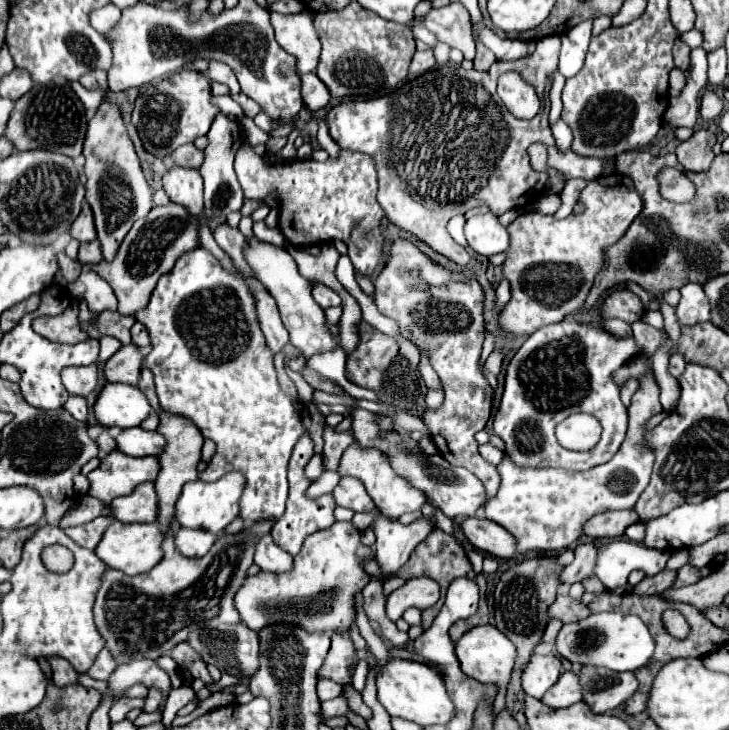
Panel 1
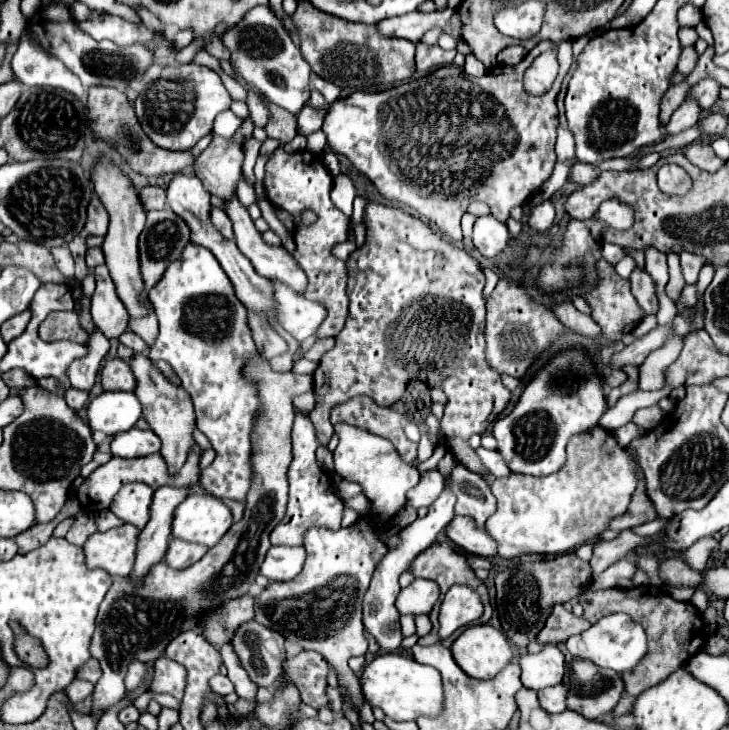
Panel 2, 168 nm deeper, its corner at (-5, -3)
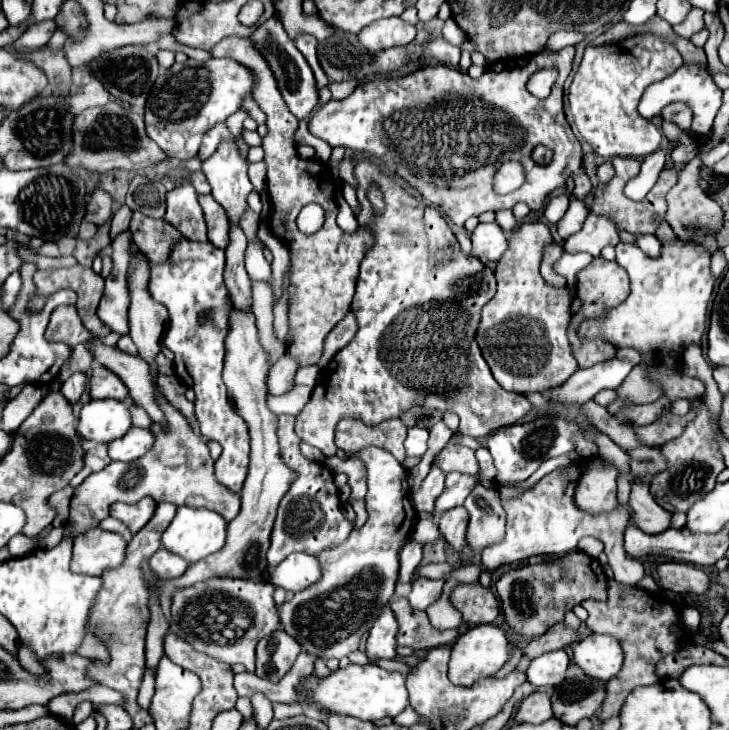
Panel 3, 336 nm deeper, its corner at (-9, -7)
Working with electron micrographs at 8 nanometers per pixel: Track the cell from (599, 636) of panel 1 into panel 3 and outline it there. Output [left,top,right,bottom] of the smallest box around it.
[574,634,624,680]

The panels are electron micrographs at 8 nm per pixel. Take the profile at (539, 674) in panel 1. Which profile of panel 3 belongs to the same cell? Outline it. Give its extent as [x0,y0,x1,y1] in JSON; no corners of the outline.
[526,650,568,688]

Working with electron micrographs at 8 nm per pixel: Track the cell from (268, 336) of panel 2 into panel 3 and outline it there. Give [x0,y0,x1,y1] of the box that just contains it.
[224,226,252,310]

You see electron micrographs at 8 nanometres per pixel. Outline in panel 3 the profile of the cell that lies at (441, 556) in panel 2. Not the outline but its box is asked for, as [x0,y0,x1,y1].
[450,584,498,626]

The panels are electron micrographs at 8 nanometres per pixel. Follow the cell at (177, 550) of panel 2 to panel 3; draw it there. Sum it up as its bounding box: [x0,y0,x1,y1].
[150,548,188,578]

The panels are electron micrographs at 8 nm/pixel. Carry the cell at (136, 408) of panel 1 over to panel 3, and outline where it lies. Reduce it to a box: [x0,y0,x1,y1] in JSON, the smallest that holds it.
[78,400,130,442]

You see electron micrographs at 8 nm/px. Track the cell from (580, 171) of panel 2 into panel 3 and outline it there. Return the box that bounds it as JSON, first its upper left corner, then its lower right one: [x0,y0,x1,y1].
[596,160,614,184]

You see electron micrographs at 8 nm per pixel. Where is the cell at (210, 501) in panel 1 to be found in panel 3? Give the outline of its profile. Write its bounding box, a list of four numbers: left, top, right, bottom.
[162,506,228,564]

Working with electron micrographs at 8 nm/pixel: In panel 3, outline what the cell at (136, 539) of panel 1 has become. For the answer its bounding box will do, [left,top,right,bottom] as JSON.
[70,528,126,576]

